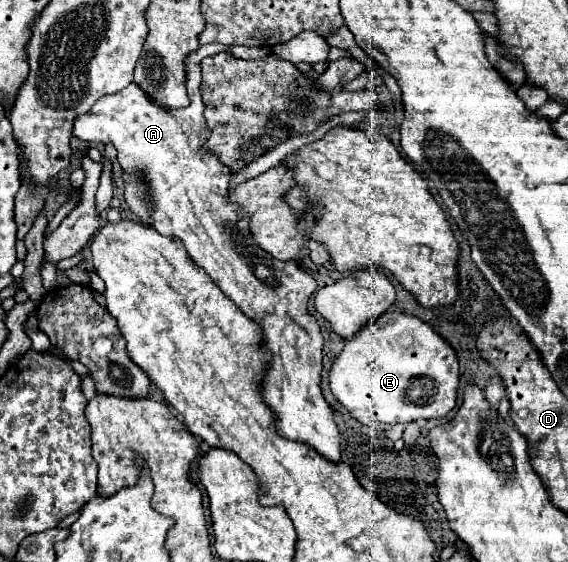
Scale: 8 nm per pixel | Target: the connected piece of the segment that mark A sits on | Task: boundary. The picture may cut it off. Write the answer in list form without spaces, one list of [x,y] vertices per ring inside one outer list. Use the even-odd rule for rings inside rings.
[[[208,43],[186,57],[184,65],[186,65],[186,89],[190,99],[188,107],[166,109],[166,107],[154,105],[152,97],[148,97],[136,83],[132,83],[120,93],[102,97],[92,105],[92,109],[86,115],[80,115],[74,121],[74,135],[88,143],[104,143],[104,145],[110,143],[116,147],[118,163],[122,165],[124,173],[134,179],[140,179],[146,185],[152,227],[162,235],[180,239],[184,243],[184,249],[192,257],[192,261],[210,275],[210,279],[218,285],[218,289],[228,299],[232,299],[244,315],[248,315],[254,323],[262,327],[264,349],[270,353],[268,367],[262,375],[262,401],[270,407],[270,411],[276,417],[276,433],[284,439],[310,445],[330,463],[340,463],[342,435],[334,423],[332,409],[324,401],[324,395],[320,391],[322,333],[316,319],[308,315],[308,299],[318,285],[314,277],[302,271],[294,261],[278,261],[252,241],[250,229],[248,229],[250,221],[246,211],[226,201],[230,177],[224,175],[222,171],[224,167],[218,161],[218,157],[204,149],[204,143],[208,139],[208,129],[204,121],[204,99],[200,93],[200,85],[202,85],[200,63],[204,57],[216,55],[220,51],[222,51],[220,43]],[[268,277],[274,279],[274,287],[268,287],[264,283],[264,279]]]

